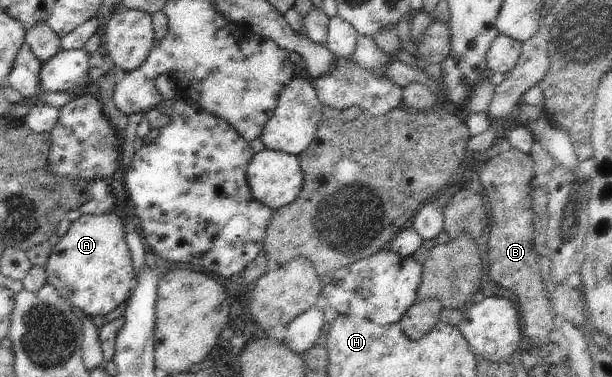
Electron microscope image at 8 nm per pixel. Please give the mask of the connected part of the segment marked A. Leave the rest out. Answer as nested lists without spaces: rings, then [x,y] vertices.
[[[105,212],[101,215],[82,215],[70,225],[68,233],[61,237],[52,249],[45,271],[48,275],[47,283],[52,285],[58,294],[68,300],[72,306],[78,307],[90,318],[100,315],[104,319],[106,315],[128,300],[131,289],[134,287],[135,273],[122,219],[113,212]]]

